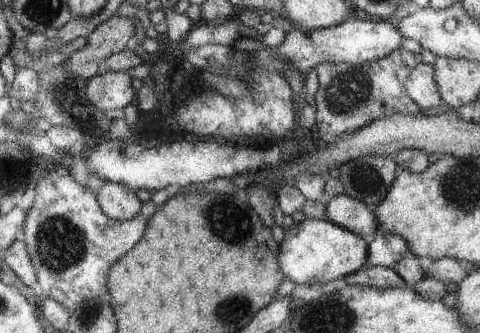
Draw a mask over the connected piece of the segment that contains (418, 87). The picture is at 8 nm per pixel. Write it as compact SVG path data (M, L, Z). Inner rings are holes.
M418 63L405 77L404 95L415 103L421 111L439 105L441 101L434 81L432 65Z

